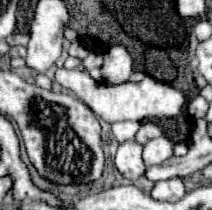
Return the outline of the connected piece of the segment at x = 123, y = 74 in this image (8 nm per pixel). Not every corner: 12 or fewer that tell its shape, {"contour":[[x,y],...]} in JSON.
{"contour":[[125,46],[105,54],[101,76],[109,84],[127,82],[133,60]]}

